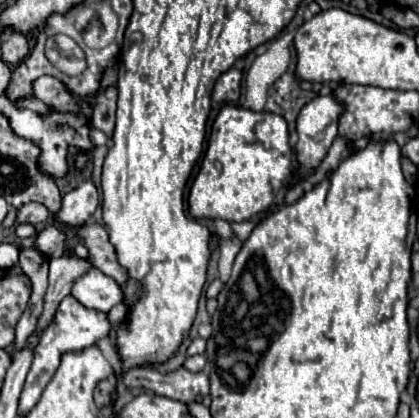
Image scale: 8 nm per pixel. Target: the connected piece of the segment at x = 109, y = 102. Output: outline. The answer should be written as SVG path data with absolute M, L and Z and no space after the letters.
M116 85L106 87L96 97L96 105L94 105L94 113L92 113L92 125L96 129L104 131L108 135L108 139L112 139L112 131L115 128L116 97L118 97Z

